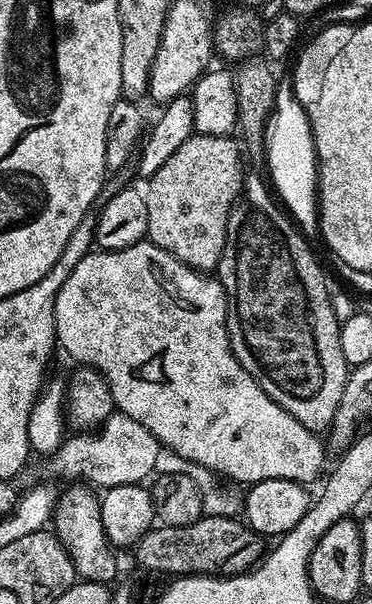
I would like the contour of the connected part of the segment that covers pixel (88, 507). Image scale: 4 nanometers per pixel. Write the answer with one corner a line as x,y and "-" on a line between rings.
72,485
69,487
72,488
65,495
63,493
55,507
52,518
54,533
67,549
79,578
94,583
111,584
118,573
118,561
102,529
99,498
87,486

